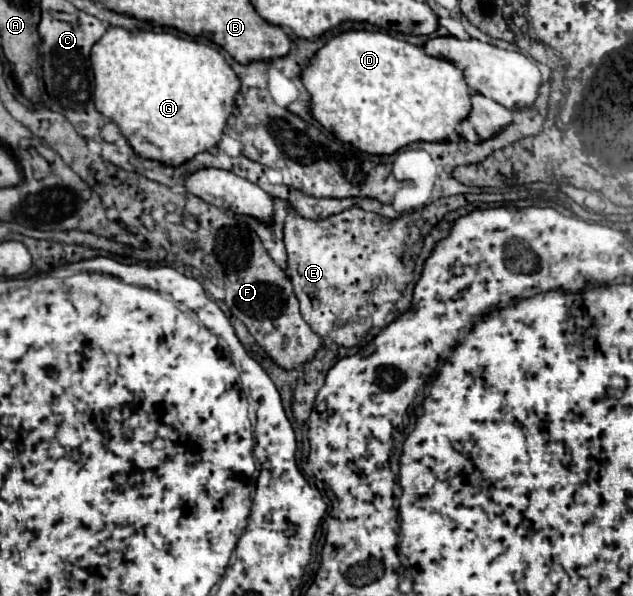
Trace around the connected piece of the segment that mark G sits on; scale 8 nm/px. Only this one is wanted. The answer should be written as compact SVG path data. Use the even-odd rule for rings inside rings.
M108 28L108 32L94 44L90 54L92 70L96 76L94 104L110 122L114 122L120 134L128 140L132 150L146 160L156 160L164 166L180 166L200 152L208 152L218 146L228 118L236 106L236 94L240 92L240 78L228 66L224 56L192 38L182 38L172 32L142 30L130 32L124 28Z

